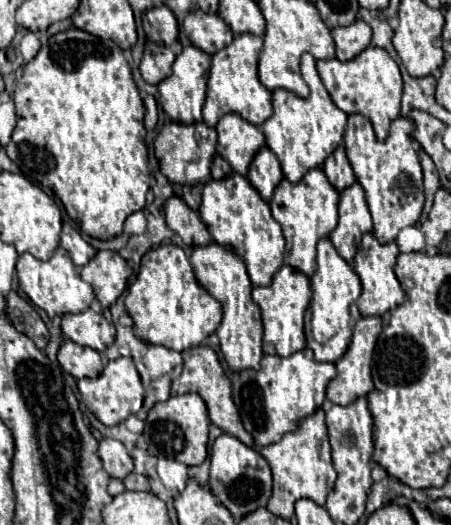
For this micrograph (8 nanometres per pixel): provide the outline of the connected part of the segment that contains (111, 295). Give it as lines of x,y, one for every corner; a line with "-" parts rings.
98,251
82,267
80,275
94,289
102,309
106,309
124,293
132,269
116,251

